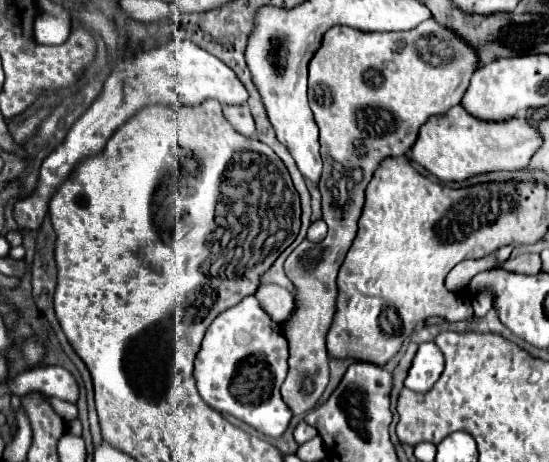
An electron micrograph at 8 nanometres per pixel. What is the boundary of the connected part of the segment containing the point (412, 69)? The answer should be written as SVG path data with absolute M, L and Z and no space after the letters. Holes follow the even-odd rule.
M434 18L422 22L418 28L410 30L410 32L362 32L362 30L356 30L356 28L350 28L350 26L332 26L326 34L324 34L324 40L322 40L322 46L318 48L318 52L314 54L314 58L310 60L310 76L308 76L308 98L310 98L310 108L314 112L314 120L320 128L320 154L322 154L322 160L324 160L324 170L322 170L322 176L320 176L320 182L318 182L318 188L320 188L320 194L322 194L322 220L328 224L328 236L316 246L316 248L296 248L294 252L296 254L290 254L284 262L284 272L286 276L294 282L296 286L296 294L298 298L306 298L306 314L302 314L302 318L298 318L298 322L294 322L294 326L290 326L290 358L288 358L288 376L282 384L282 398L284 402L288 404L288 408L292 410L294 416L302 416L306 414L308 410L312 410L316 406L316 402L320 400L322 392L326 390L328 386L328 380L330 380L330 368L328 368L328 362L330 362L330 356L328 356L328 350L326 350L326 334L332 326L332 320L334 320L334 312L336 312L336 298L338 298L338 288L336 288L336 274L338 274L338 268L342 266L344 262L344 256L348 252L348 248L352 246L354 238L356 238L356 232L358 232L358 218L362 214L362 208L364 208L364 190L374 174L374 170L378 168L378 164L386 158L386 156L394 156L394 154L408 154L410 148L414 146L416 138L418 138L418 130L420 126L426 124L426 120L434 114L446 114L452 106L460 104L462 102L462 96L466 92L466 88L470 86L470 78L472 74L476 72L478 68L478 50L472 48L458 32L438 24ZM332 170L340 170L340 176L336 174L336 178L332 178Z

